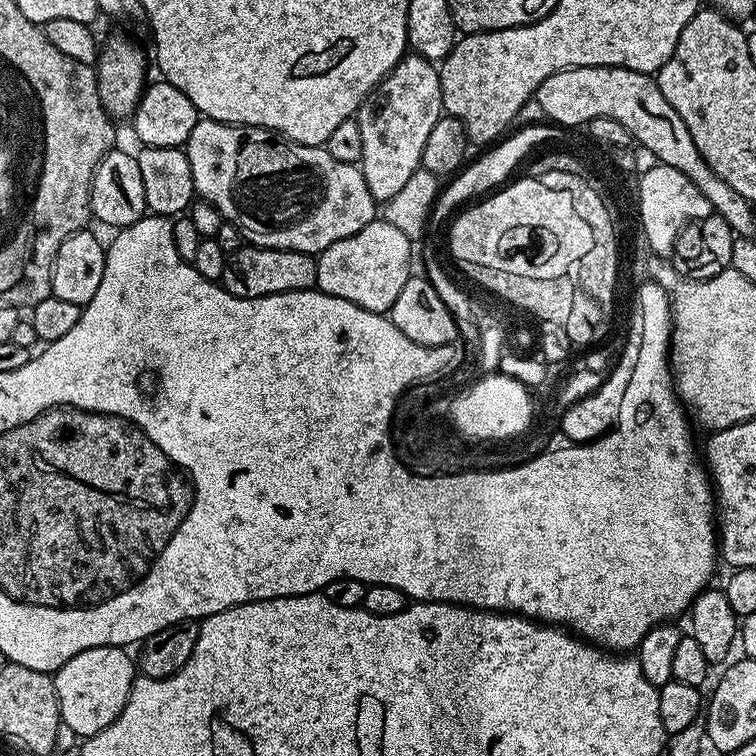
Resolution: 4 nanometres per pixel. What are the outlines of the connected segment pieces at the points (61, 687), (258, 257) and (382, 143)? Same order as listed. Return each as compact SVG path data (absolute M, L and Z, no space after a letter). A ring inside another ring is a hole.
M98 646L82 650L63 664L52 676L58 694L60 719L79 738L87 738L106 730L122 714L130 698L132 681L137 679L138 668L120 646Z
M242 246L236 252L227 253L222 270L222 287L243 300L261 300L270 294L283 292L307 292L316 288L316 256L306 252L291 252L281 248L254 248Z
M405 54L393 66L390 74L385 76L360 106L358 119L362 130L362 158L359 170L364 175L366 186L377 202L387 202L409 181L410 176L422 168L420 159L426 146L426 138L430 138L430 130L440 121L444 112L442 102L442 86L437 65L431 60L415 54Z

